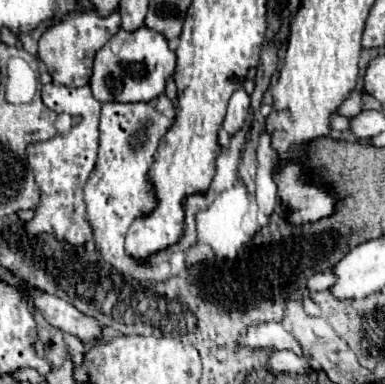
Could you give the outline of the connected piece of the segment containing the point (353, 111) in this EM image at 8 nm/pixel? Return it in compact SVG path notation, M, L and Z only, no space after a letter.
M352 92L348 98L342 100L342 106L336 110L336 114L348 116L348 118L358 116L362 112L362 108L360 108L360 96L362 96L362 92Z

